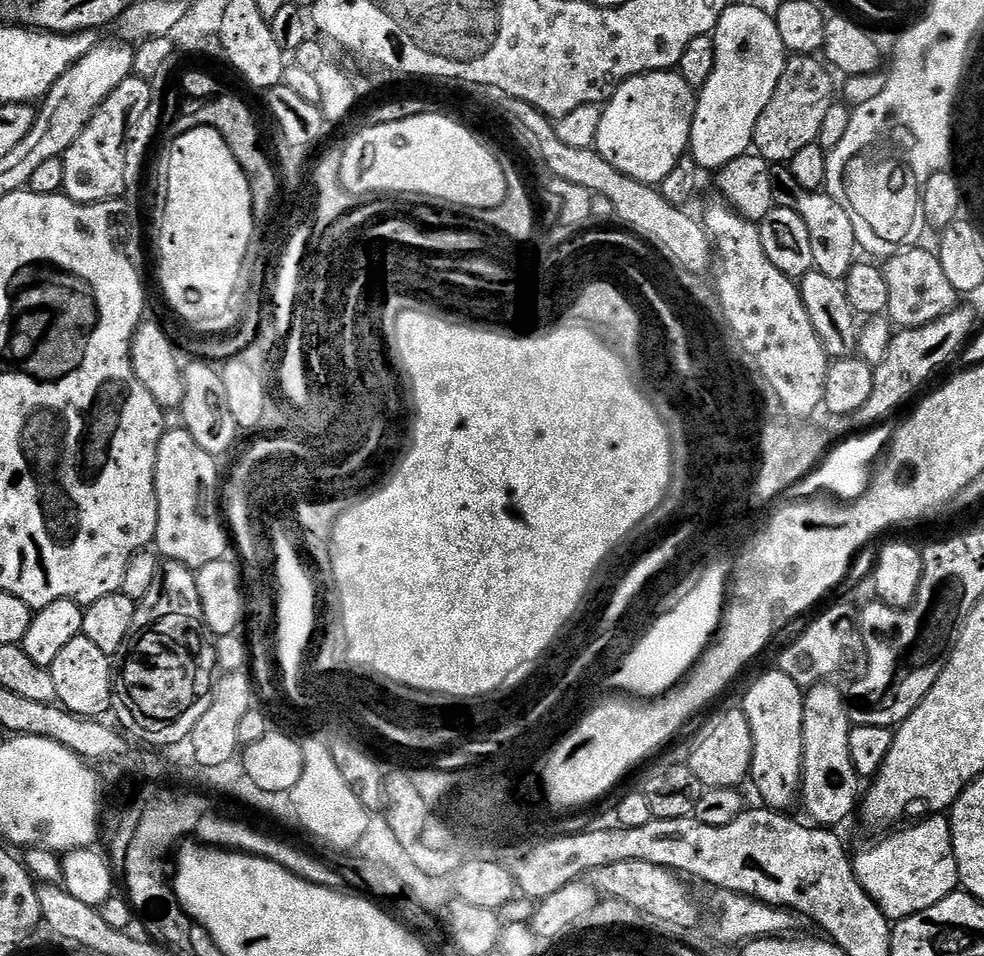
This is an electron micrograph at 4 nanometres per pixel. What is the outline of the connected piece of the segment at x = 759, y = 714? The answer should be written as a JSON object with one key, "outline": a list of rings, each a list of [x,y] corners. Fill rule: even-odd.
{"outline":[[[779,670],[773,672],[764,672],[752,685],[748,688],[748,693],[744,696],[742,707],[746,718],[750,722],[750,734],[754,738],[754,754],[752,755],[752,771],[750,773],[751,783],[756,783],[756,792],[761,796],[763,803],[773,810],[788,810],[792,803],[797,803],[800,795],[800,779],[802,778],[802,754],[804,747],[802,746],[802,714],[804,713],[804,693],[805,689],[795,684],[793,678],[788,678],[786,674]]]}

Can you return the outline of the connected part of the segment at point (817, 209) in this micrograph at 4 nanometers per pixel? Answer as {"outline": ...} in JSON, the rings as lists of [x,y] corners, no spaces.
{"outline":[[[788,166],[772,168],[770,190],[775,207],[794,210],[802,218],[802,222],[806,222],[806,230],[810,230],[814,268],[829,278],[843,281],[844,275],[858,260],[858,245],[850,214],[846,214],[846,210],[842,210],[842,206],[838,206],[838,202],[834,202],[834,198],[827,191],[811,192],[798,186],[798,178],[794,178],[792,169]]]}

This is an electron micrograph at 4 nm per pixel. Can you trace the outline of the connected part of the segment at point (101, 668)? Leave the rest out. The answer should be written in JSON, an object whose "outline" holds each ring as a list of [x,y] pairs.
{"outline":[[[83,634],[70,638],[67,646],[58,653],[58,658],[54,658],[50,671],[54,678],[57,701],[67,712],[89,718],[104,718],[112,712],[114,660],[100,647],[94,646],[90,638]]]}

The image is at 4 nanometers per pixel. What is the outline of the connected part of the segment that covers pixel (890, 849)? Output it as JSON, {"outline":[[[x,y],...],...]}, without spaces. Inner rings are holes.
{"outline":[[[933,814],[919,822],[912,822],[901,832],[895,832],[888,834],[893,836],[886,837],[881,844],[855,853],[852,861],[852,869],[862,890],[870,894],[882,914],[892,922],[930,910],[930,906],[957,891],[960,884],[952,845],[952,826],[947,815]]]}

